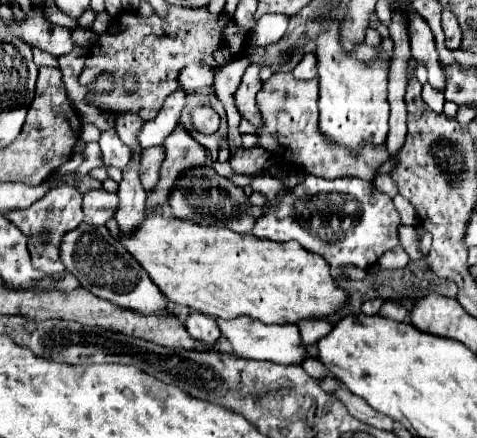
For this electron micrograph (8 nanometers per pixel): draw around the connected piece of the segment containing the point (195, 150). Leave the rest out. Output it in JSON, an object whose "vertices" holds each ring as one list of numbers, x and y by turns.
{"vertices":[[177,123,177,127,173,129,173,133,165,139,165,161,161,167,161,179,155,185,155,191,149,193,147,199,147,207,161,207,167,201,167,191,171,191,175,179,179,177,179,171,185,171,187,167,197,167,197,165,205,165,207,163,207,149,203,145,199,145,193,135,181,125]]}

